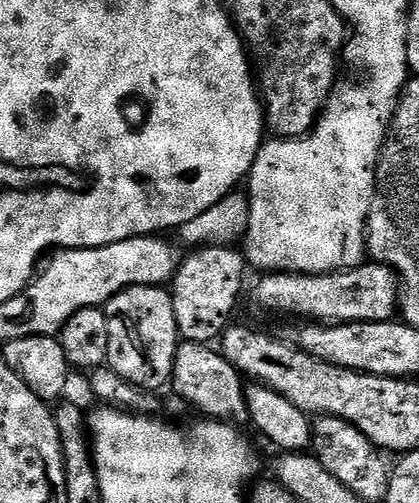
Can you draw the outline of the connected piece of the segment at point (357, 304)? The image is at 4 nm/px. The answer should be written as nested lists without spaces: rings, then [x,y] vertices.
[[[366,261],[348,271],[335,271],[331,275],[303,275],[300,273],[269,273],[257,283],[253,299],[273,315],[302,315],[305,321],[331,323],[387,323],[398,314],[401,285],[393,268]]]

